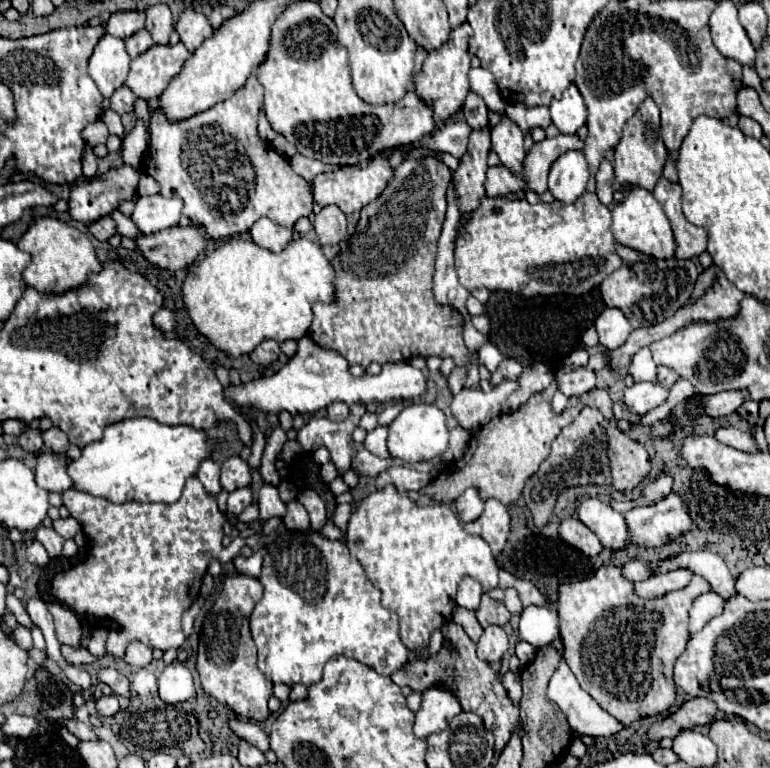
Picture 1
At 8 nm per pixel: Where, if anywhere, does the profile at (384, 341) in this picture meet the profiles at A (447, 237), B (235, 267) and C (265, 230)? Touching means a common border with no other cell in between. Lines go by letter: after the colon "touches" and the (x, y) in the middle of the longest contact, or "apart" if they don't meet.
A: touches (435, 261)
B: touches (323, 302)
C: apart

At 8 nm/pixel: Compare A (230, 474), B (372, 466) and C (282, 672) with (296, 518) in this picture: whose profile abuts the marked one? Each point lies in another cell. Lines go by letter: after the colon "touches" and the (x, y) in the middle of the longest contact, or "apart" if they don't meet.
A: apart
B: apart
C: touches (295, 529)

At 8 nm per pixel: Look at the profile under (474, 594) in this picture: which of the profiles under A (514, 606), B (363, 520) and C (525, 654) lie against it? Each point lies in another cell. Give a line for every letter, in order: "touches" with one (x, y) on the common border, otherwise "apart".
A: apart
B: touches (460, 581)
C: apart

